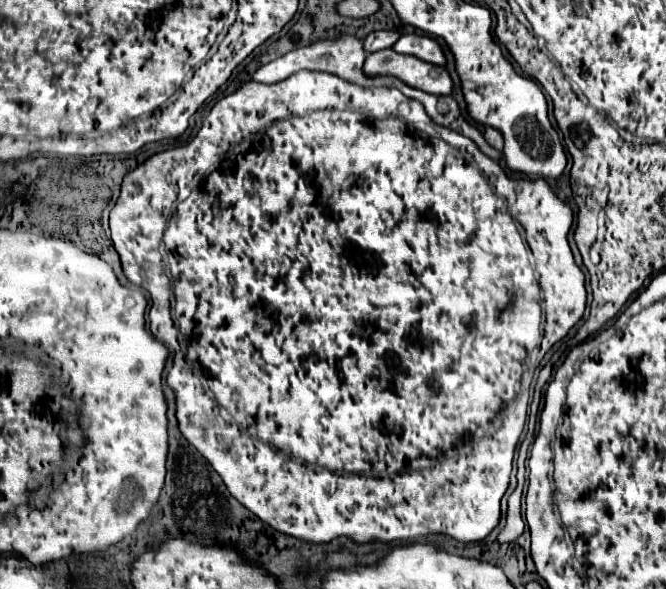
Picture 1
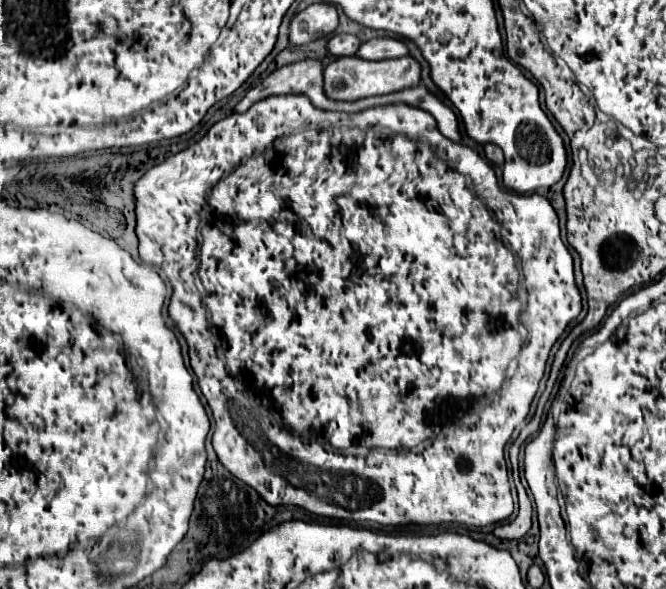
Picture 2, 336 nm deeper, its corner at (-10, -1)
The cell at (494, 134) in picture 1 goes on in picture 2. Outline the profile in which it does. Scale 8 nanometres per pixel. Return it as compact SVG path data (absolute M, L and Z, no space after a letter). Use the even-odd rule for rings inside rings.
M485 144L483 148L485 148L485 156L487 156L493 164L503 166L505 158L503 158L503 152L501 152L501 148L499 148L499 146L495 146L495 144Z

